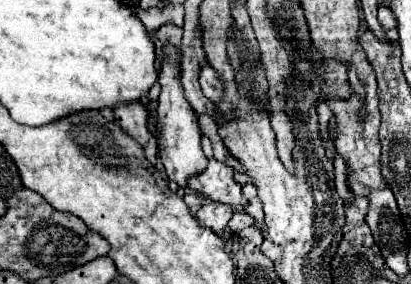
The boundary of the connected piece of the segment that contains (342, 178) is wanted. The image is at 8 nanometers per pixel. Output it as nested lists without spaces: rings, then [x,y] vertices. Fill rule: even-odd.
[[[337,152],[335,153],[333,164],[335,168],[335,188],[343,203],[348,205],[351,200],[351,194],[346,183],[346,163]]]

